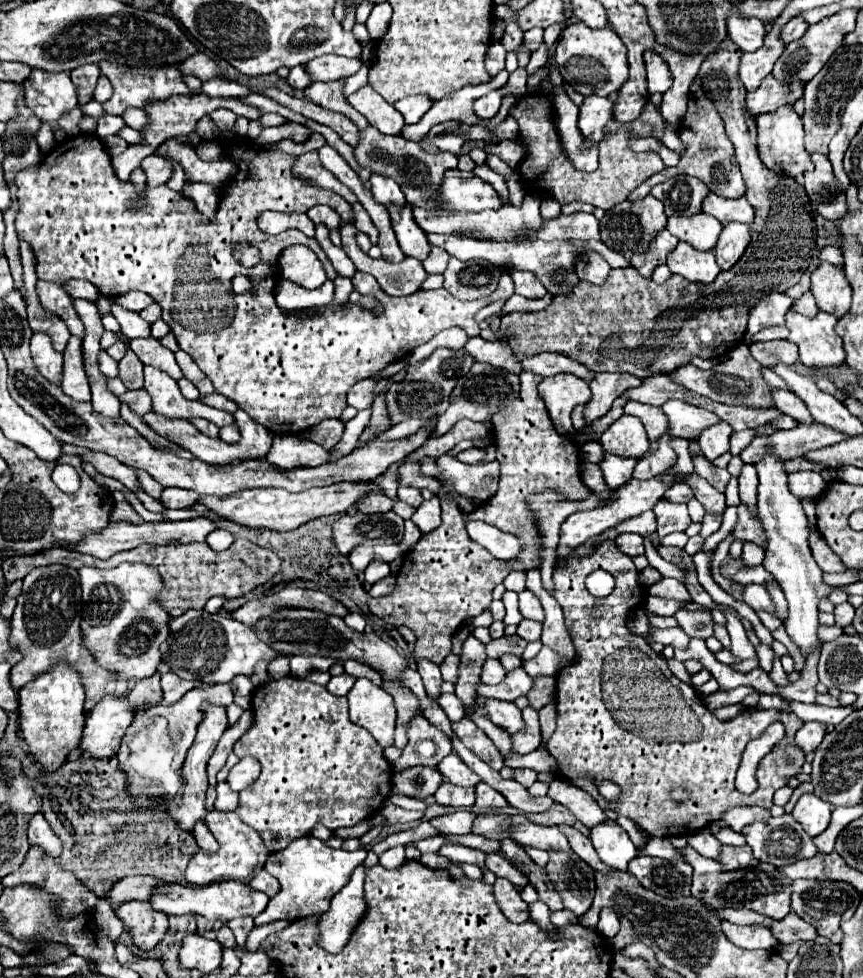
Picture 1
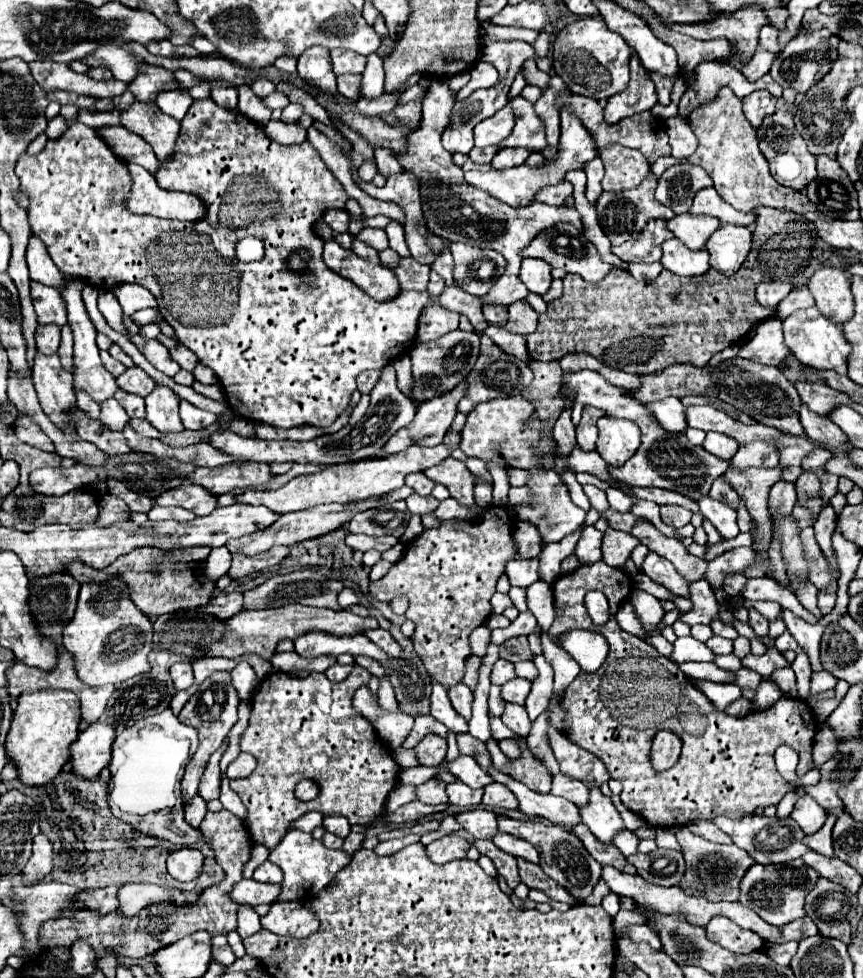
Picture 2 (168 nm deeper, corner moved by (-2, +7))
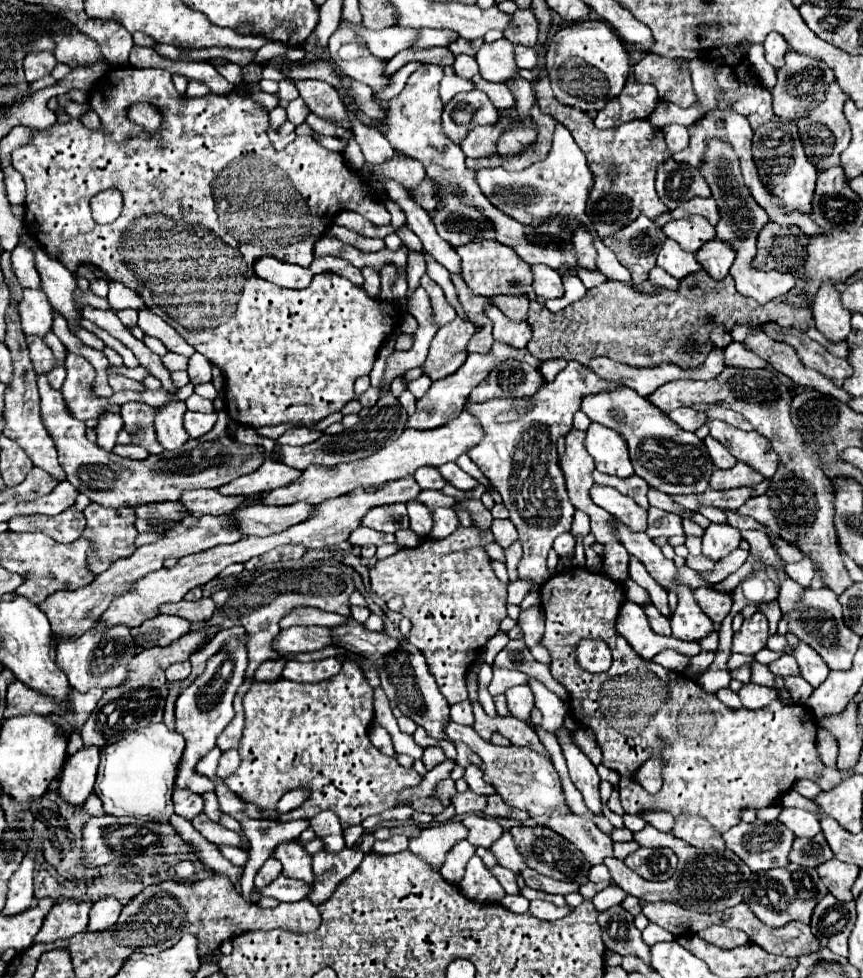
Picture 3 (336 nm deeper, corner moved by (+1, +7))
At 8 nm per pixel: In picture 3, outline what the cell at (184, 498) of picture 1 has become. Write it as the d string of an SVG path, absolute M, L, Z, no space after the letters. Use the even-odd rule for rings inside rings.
M190 489L184 491L180 503L194 517L202 515L226 515L226 511L234 511L238 503L244 503L244 497L226 497L220 495L218 489Z

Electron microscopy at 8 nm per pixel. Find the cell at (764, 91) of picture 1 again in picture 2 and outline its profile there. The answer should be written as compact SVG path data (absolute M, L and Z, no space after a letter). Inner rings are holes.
M757 91L747 97L743 97L743 111L749 123L757 129L763 121L763 117L771 115L775 111L775 99L767 91Z

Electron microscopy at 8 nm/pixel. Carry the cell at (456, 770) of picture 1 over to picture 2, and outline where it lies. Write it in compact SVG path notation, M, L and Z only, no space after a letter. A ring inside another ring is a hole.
M461 755L459 759L455 759L455 761L451 761L451 763L445 763L445 767L447 767L453 775L457 775L459 781L467 783L471 789L481 789L481 787L493 783L493 777L491 777L487 771L483 771L483 769L477 765L477 761L475 761L473 757L469 757L469 755Z

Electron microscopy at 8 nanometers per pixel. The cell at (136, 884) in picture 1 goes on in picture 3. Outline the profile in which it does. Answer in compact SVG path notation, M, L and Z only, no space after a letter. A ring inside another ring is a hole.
M64 899L56 903L44 919L42 929L34 937L34 943L52 943L56 939L68 939L88 927L88 911L92 901Z

